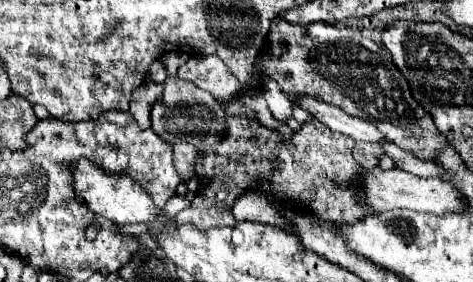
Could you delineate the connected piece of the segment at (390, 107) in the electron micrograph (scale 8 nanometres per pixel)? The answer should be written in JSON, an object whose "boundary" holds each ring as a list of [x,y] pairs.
{"boundary":[[[276,17],[270,23],[268,45],[270,47],[266,47],[254,61],[254,67],[252,67],[252,73],[248,79],[248,93],[264,91],[264,85],[268,81],[276,81],[280,85],[280,89],[284,91],[284,95],[290,97],[290,101],[294,105],[300,105],[300,101],[304,97],[314,97],[324,103],[336,105],[342,111],[346,111],[348,115],[362,117],[368,123],[376,125],[376,129],[388,141],[396,143],[404,151],[414,153],[420,159],[430,159],[430,153],[434,153],[434,149],[438,149],[438,145],[442,145],[442,141],[446,141],[446,137],[436,129],[430,113],[426,113],[414,101],[406,79],[402,77],[402,73],[398,73],[398,67],[394,65],[394,61],[390,61],[390,53],[386,53],[386,47],[364,37],[360,33],[360,29],[336,27],[336,25],[322,23],[322,21],[308,23],[308,25],[294,25],[282,17]]]}

